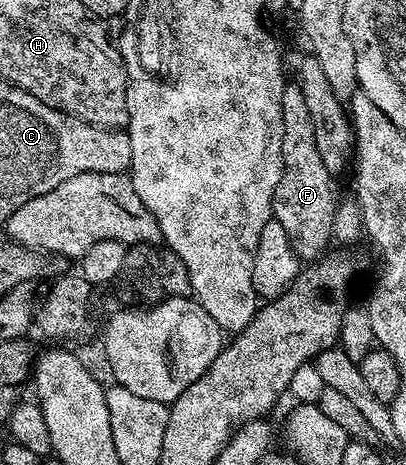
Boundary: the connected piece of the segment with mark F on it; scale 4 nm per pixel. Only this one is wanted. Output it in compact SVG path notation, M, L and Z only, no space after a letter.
M285 84L282 91L282 179L278 179L278 187L272 200L272 215L275 221L286 227L286 235L290 235L290 243L294 247L301 262L311 263L325 256L327 245L332 241L333 215L336 213L337 197L332 195L333 174L329 173L322 155L318 155L318 145L314 143L314 123L310 123L310 111L306 111L306 99L302 99L299 84Z

